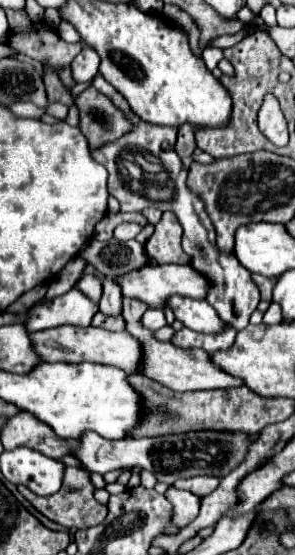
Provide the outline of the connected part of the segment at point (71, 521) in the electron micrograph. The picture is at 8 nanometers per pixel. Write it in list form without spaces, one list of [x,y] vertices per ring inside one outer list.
[[[67,466],[65,468],[65,476],[63,476],[63,486],[55,496],[49,498],[31,498],[31,492],[23,486],[19,486],[19,492],[43,514],[47,516],[51,522],[57,522],[63,528],[89,528],[95,526],[99,522],[103,522],[103,518],[107,516],[107,506],[99,504],[93,496],[95,486],[91,482],[91,474],[83,468],[75,468],[75,466]]]

